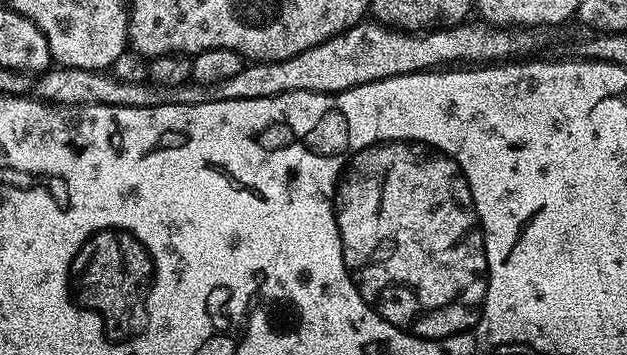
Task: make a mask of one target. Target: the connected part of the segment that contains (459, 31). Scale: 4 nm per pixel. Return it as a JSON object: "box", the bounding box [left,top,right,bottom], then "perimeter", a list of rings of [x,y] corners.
{"box":[35,22,550,108],"perimeter":[[[362,22],[354,28],[348,28],[337,36],[332,36],[327,42],[305,50],[303,54],[295,54],[295,58],[287,58],[279,62],[249,62],[245,69],[227,82],[218,84],[180,84],[179,86],[163,86],[152,82],[123,82],[108,71],[75,70],[60,66],[50,67],[48,72],[42,72],[35,80],[35,96],[38,100],[46,100],[49,104],[63,106],[131,106],[132,108],[150,108],[160,104],[198,104],[208,100],[246,100],[247,98],[271,98],[288,92],[342,92],[367,82],[382,80],[388,76],[402,76],[412,72],[427,72],[440,69],[442,66],[457,66],[462,62],[479,66],[484,62],[503,62],[508,58],[517,58],[520,52],[537,54],[549,40],[550,33],[543,28],[496,28],[493,24],[484,22],[466,22],[456,24],[453,28],[434,28],[428,32],[403,32],[399,28],[391,28],[388,24]]]}

